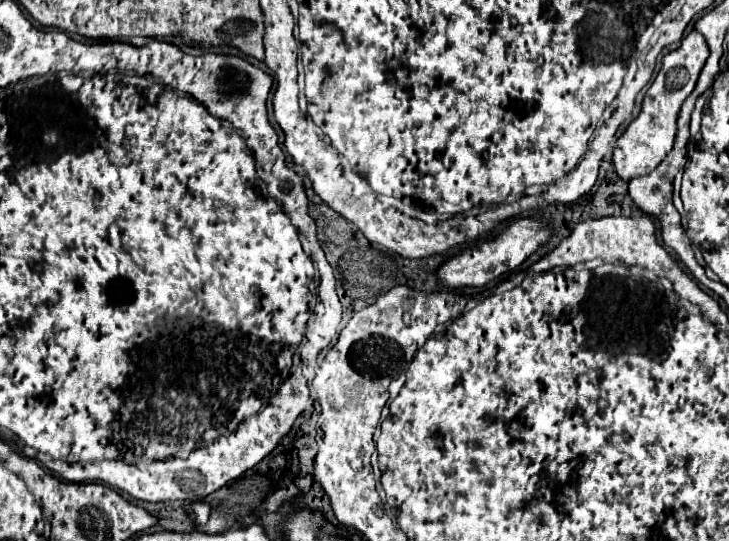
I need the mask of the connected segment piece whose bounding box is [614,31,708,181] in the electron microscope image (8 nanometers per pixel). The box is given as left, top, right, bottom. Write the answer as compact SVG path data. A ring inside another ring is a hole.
M690 31L684 37L682 45L662 59L662 69L658 71L654 83L644 95L640 115L628 125L628 129L622 133L622 137L616 143L614 167L622 179L630 181L634 177L648 175L662 163L666 153L672 149L680 107L686 101L686 97L692 93L706 59L708 59L708 43L698 31Z

